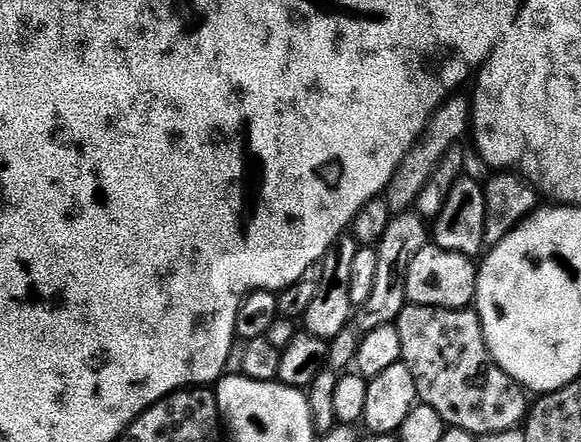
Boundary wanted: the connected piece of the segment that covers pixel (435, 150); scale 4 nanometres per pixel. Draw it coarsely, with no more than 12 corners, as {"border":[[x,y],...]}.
{"border":[[468,98],[433,114],[434,136],[413,146],[390,180],[393,215],[415,207],[422,188],[472,125]]}

